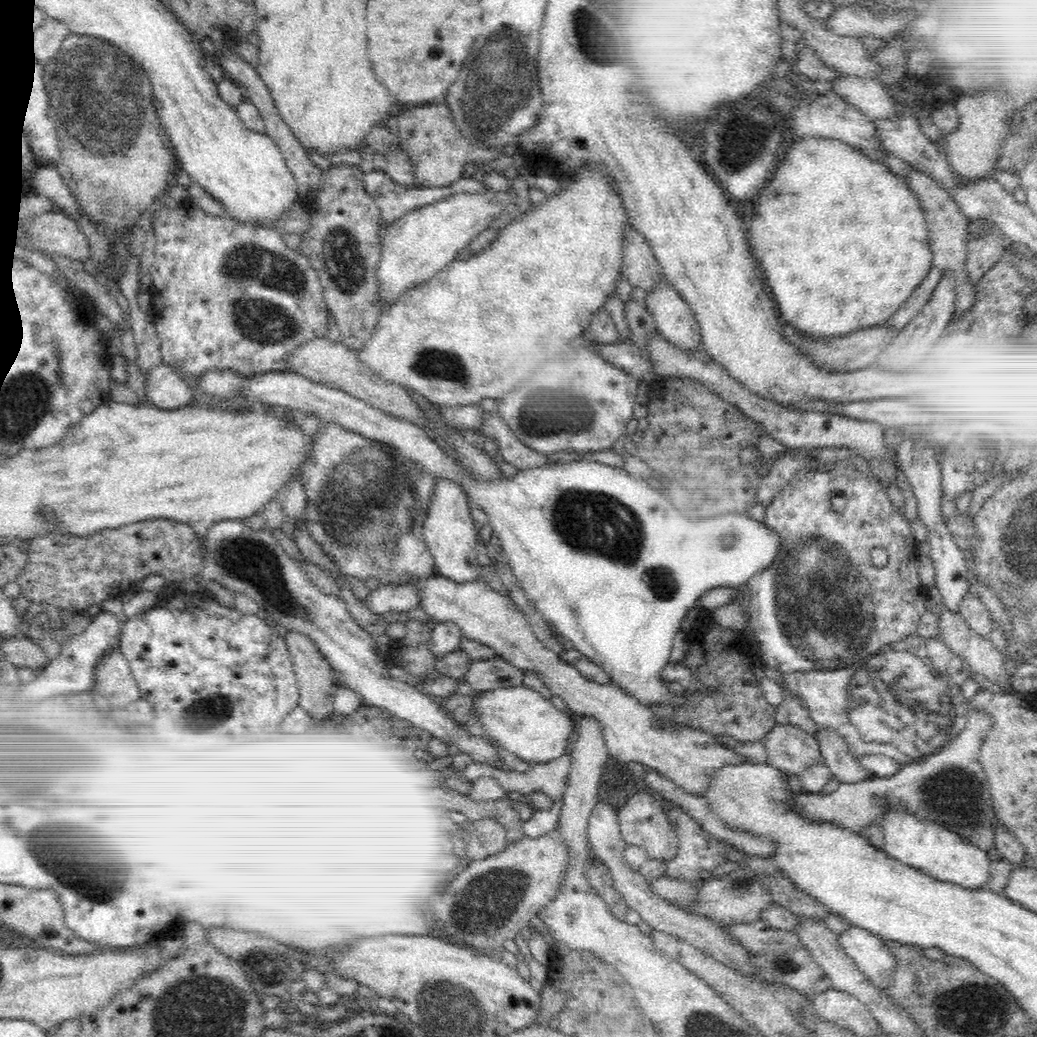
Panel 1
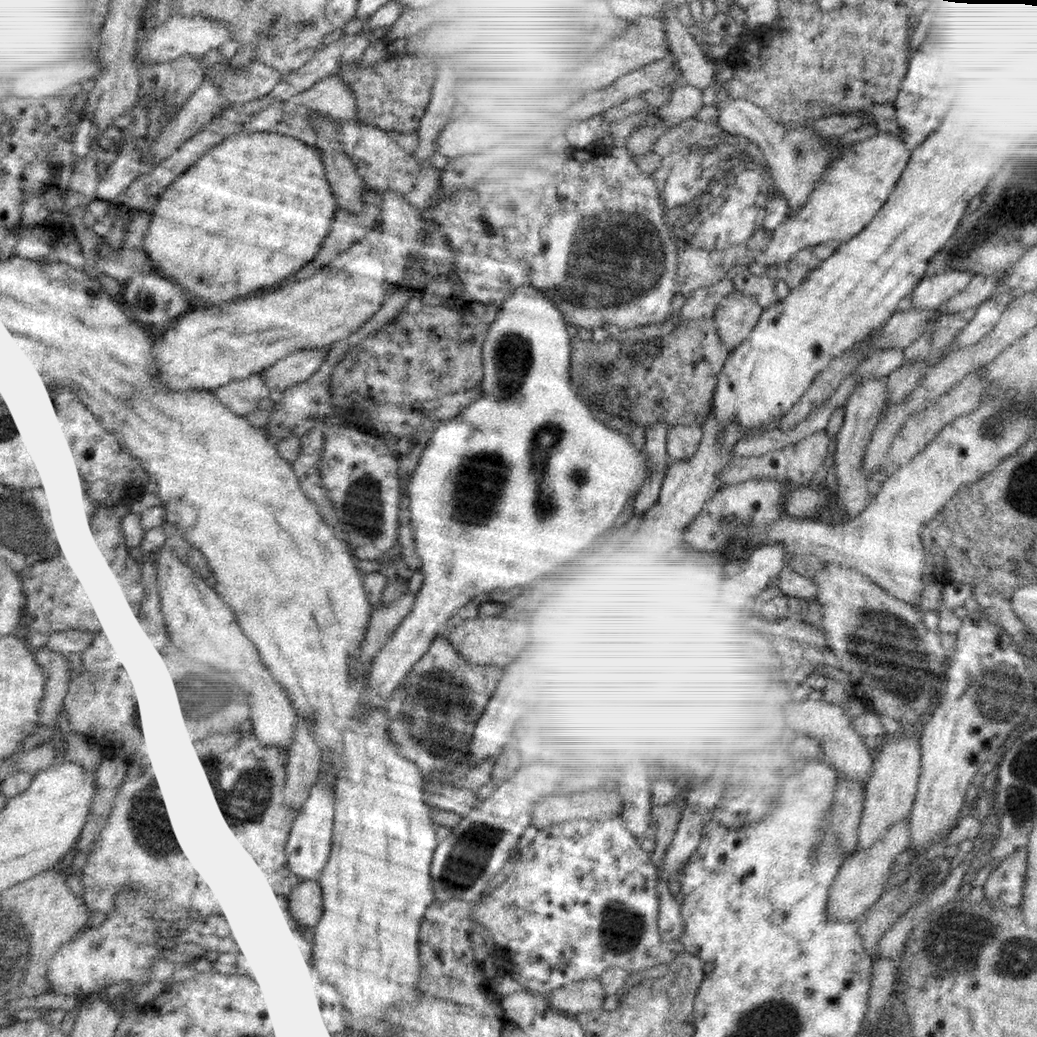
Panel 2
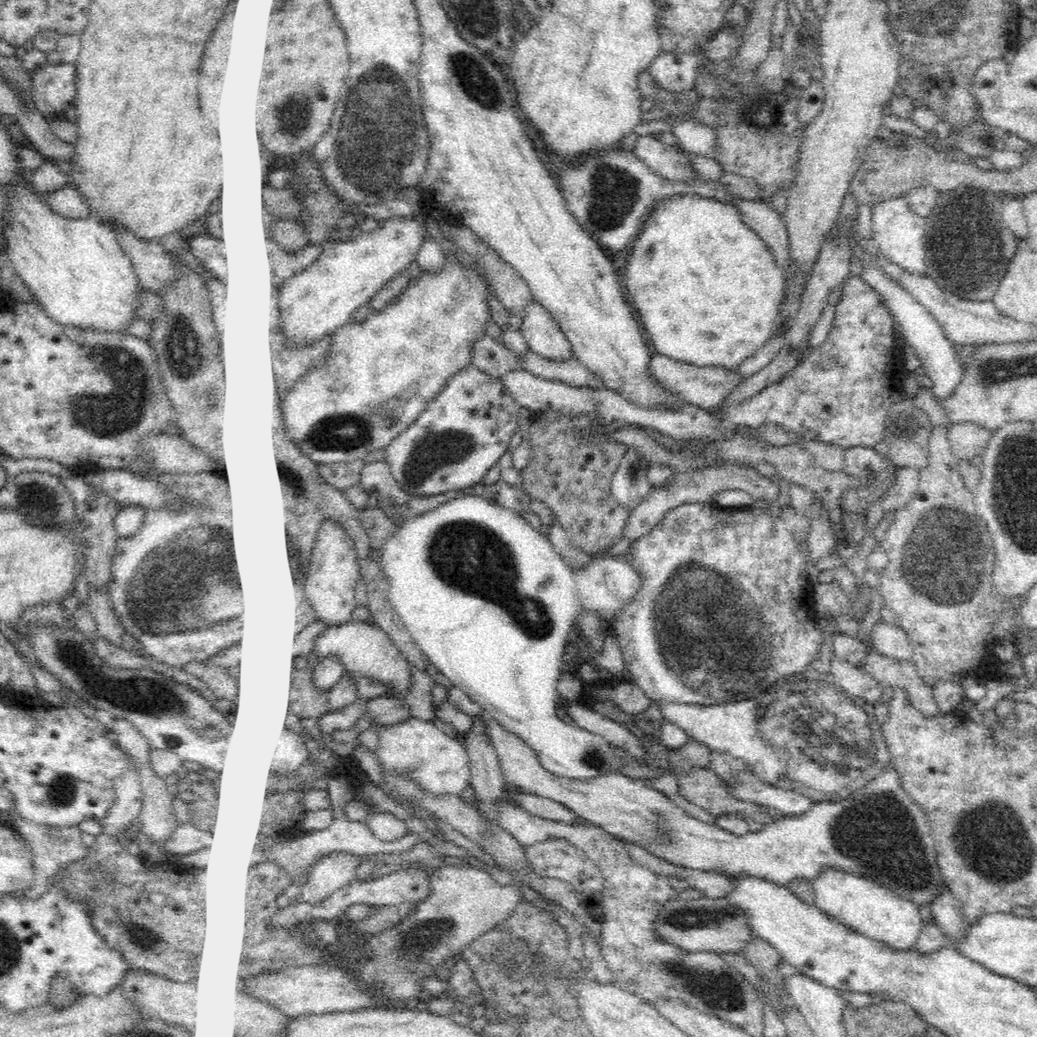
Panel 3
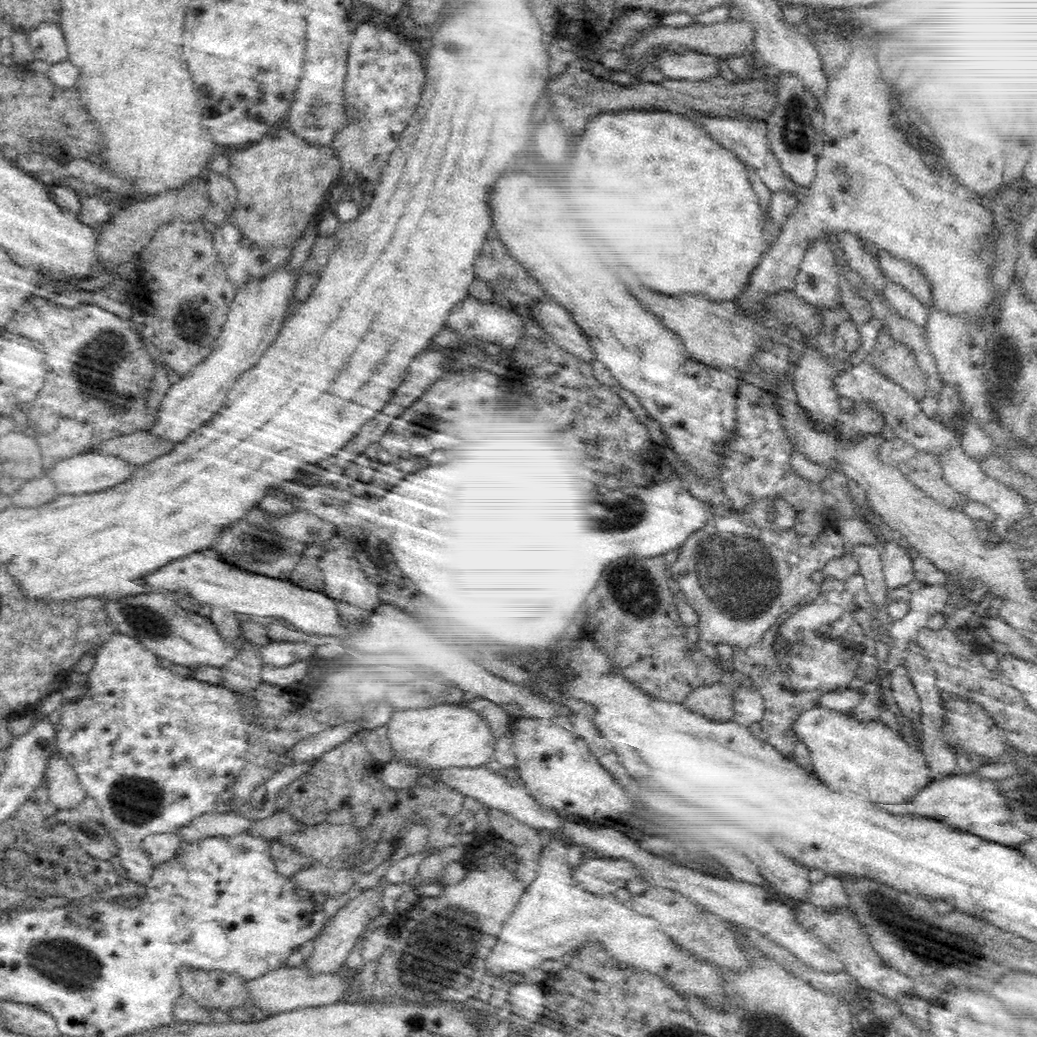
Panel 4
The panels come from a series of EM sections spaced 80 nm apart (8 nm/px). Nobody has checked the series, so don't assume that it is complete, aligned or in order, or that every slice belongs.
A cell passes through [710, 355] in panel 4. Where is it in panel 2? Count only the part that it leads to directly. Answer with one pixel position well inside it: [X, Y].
[345, 229]

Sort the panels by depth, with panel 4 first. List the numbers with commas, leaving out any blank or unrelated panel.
4, 2, 1, 3

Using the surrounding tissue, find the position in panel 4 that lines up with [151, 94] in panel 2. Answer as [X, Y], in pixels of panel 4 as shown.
[748, 66]

